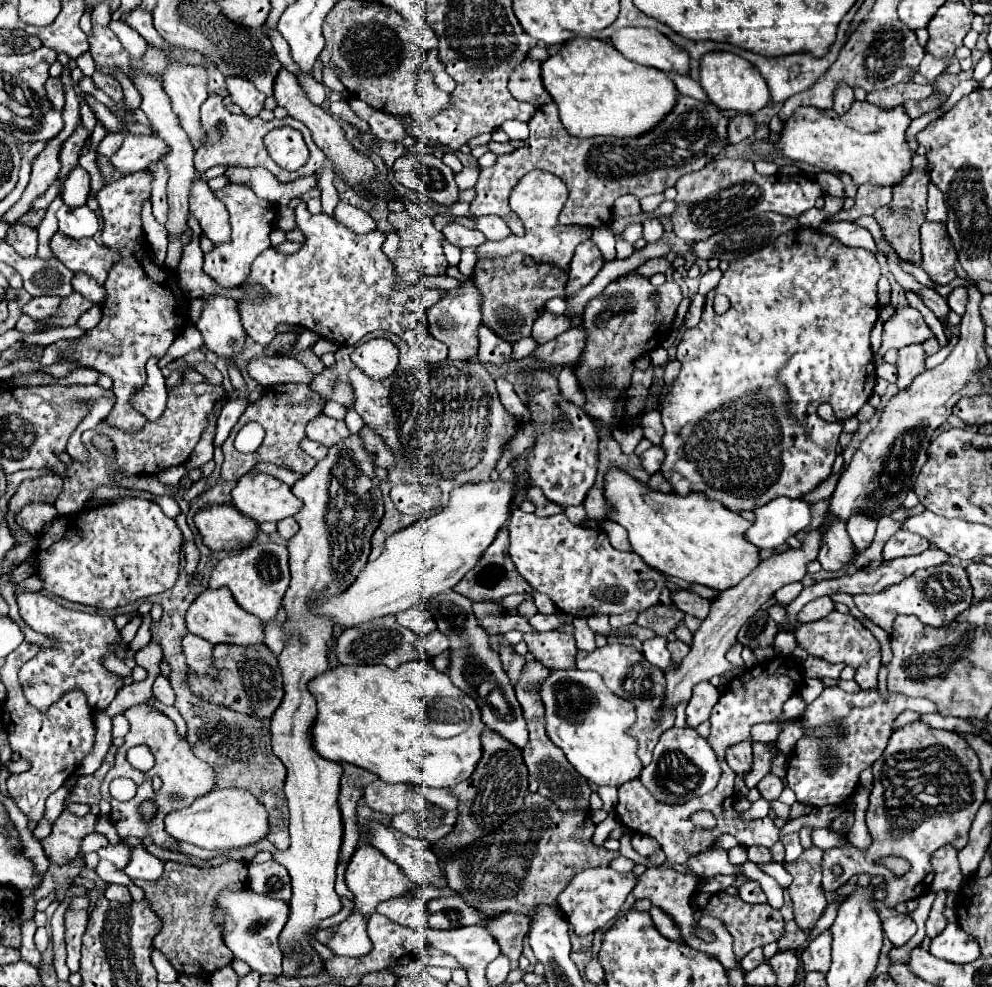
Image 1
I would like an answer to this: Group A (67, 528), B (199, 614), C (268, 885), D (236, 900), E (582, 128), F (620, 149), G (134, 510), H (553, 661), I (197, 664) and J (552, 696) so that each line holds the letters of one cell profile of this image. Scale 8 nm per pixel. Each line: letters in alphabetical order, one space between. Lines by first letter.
A G
B
C
D
E
F
H
I
J

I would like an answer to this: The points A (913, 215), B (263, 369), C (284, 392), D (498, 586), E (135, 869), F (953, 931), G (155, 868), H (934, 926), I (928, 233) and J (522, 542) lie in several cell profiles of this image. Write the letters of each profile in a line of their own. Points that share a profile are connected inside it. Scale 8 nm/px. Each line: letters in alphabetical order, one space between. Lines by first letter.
A
B
C
D
E G
F
H
I
J

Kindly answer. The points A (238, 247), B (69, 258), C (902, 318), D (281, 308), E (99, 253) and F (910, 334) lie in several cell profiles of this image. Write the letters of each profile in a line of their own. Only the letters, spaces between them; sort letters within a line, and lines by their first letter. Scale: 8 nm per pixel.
A
B E
C F
D

